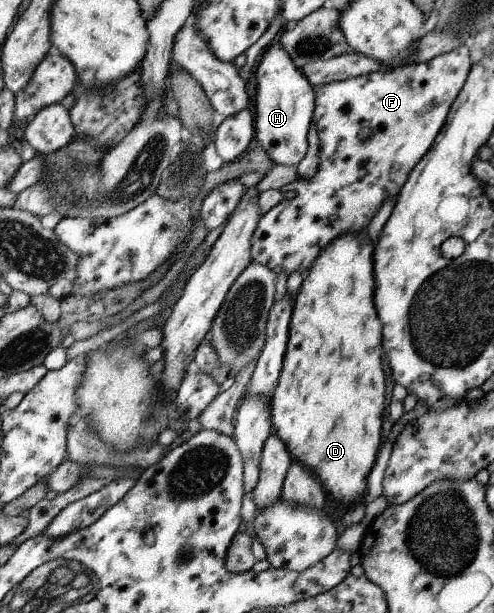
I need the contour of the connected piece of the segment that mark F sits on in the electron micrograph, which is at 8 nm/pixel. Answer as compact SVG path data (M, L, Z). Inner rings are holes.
M461 45L427 62L315 86L314 124L320 141L320 166L313 180L298 178L280 189L283 200L262 216L251 238L251 259L265 264L277 275L301 272L305 279L313 260L327 244L343 234L366 230L383 202L398 196L410 172L433 146L471 67L469 45Z

